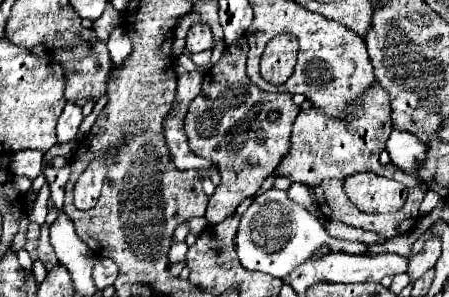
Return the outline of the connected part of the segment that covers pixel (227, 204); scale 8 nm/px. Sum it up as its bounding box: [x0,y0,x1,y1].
[185,38,299,224]

